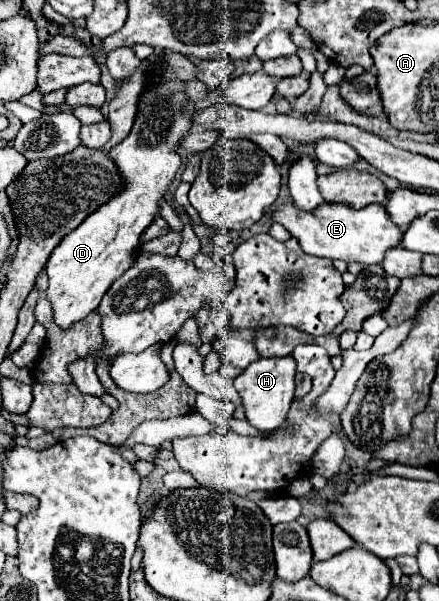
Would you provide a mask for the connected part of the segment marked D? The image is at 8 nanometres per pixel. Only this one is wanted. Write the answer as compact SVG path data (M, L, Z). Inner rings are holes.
M166 80L154 82L146 88L130 134L108 154L120 168L126 188L90 214L78 230L72 230L52 250L44 266L48 274L46 300L52 306L54 324L62 330L94 312L110 284L130 268L136 258L134 254L140 250L140 234L158 214L158 200L168 194L174 174L182 166L178 142L190 132L192 114L192 108L188 108L190 100L180 92L182 86L184 82Z

